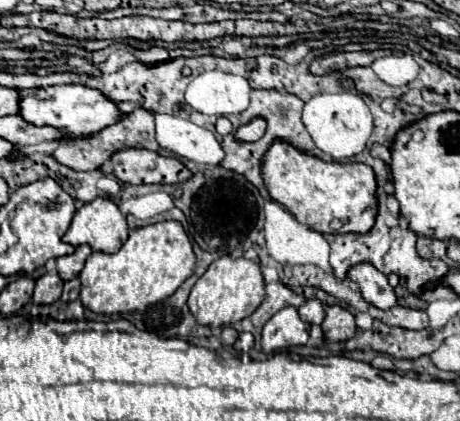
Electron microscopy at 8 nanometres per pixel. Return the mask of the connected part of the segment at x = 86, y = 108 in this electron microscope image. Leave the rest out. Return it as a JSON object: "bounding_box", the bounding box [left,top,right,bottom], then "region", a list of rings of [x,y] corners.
{"bounding_box":[19,85,121,137],"region":[[[51,85],[43,89],[21,91],[19,115],[31,125],[37,127],[49,125],[75,137],[75,135],[91,135],[95,131],[101,131],[103,127],[107,127],[107,123],[115,123],[115,119],[119,119],[121,113],[117,105],[105,99],[101,91],[89,89],[85,85]]]}

